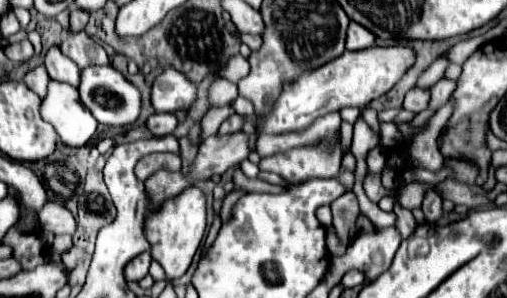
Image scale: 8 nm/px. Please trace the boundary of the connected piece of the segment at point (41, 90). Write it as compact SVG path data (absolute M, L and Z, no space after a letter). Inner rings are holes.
M38 66L38 68L30 70L30 72L26 74L26 78L24 78L24 84L26 84L32 92L36 92L40 98L46 98L46 94L48 94L48 84L50 84L50 78L48 78L46 68L44 68L44 66Z

